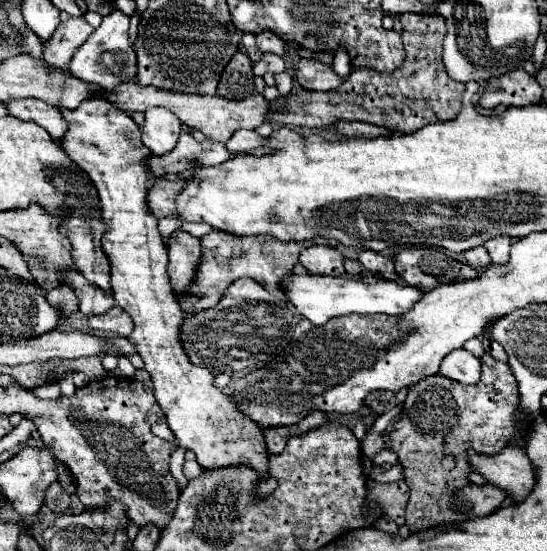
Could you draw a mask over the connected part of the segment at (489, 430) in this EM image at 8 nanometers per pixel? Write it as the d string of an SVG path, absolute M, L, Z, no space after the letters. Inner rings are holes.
M483 355L481 357L481 365L483 365L483 375L479 383L475 385L463 385L463 383L455 383L453 379L443 379L441 375L433 375L431 379L423 379L423 383L417 383L415 387L409 387L407 399L403 403L403 411L399 421L393 425L391 433L389 433L389 449L397 453L399 463L403 467L405 473L405 483L409 485L409 505L407 505L407 527L411 533L421 533L425 529L437 527L437 525L451 525L451 523L463 523L463 515L459 515L457 511L451 509L451 497L457 489L463 489L465 485L469 485L467 477L471 473L465 455L467 455L467 447L473 447L479 453L485 455L495 455L499 453L503 447L507 447L507 443L511 441L513 433L515 433L515 411L519 407L519 391L517 391L517 381L509 369L507 363L493 359L491 355ZM445 455L455 457L455 467L453 469L445 469L441 465L441 459Z

